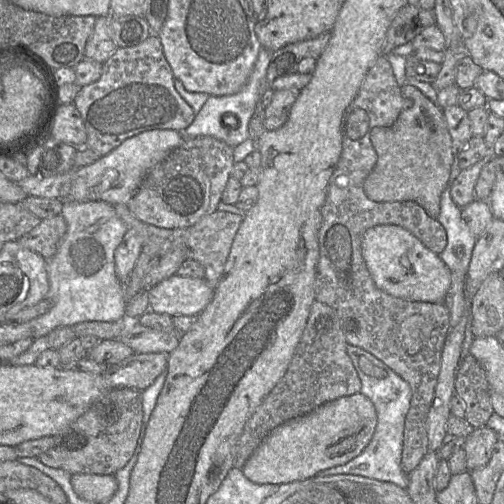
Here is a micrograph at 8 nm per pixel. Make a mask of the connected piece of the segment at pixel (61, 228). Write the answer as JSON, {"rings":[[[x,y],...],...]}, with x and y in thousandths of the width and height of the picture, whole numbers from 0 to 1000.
{"rings":[[[121,429],[81,437],[79,444],[34,478],[44,488],[79,504],[87,514],[101,512],[133,456],[129,435]]]}

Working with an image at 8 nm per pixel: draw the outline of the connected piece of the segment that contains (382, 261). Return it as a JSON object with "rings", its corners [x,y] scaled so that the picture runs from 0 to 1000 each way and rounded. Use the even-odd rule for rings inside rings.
{"rings":[[[748,446],[718,468],[718,508],[744,565],[808,597],[881,601],[895,563],[895,536],[810,456],[788,446]]]}

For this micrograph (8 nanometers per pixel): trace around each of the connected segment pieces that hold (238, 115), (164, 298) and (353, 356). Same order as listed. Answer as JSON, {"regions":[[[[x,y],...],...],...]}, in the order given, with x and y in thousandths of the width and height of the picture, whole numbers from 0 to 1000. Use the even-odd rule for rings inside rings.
{"regions":[[[[518,97],[500,147],[482,175],[464,188],[417,190],[401,216],[389,226],[383,242],[367,258],[357,258],[355,262],[361,264],[369,276],[401,270],[423,272],[460,294],[496,274],[496,236],[522,185],[536,175],[528,165],[528,147],[540,107],[542,105],[526,97]]],[[[343,546],[296,573],[296,617],[341,629],[395,625],[419,597],[425,573],[405,552]]],[[[688,683],[687,694],[716,754],[714,780],[730,788],[742,802],[748,821],[748,843],[734,877],[710,905],[681,923],[639,933],[625,944],[696,940],[762,956],[778,956],[806,970],[812,960],[812,940],[802,937],[796,927],[796,903],[804,829],[817,792],[813,764],[758,716],[716,688]],[[716,708],[724,708],[740,724],[758,732],[764,738],[764,748],[744,750],[726,742],[714,726]]]]}

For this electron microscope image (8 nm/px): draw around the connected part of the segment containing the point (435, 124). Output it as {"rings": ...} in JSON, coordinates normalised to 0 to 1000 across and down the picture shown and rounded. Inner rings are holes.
{"rings":[[[804,167],[796,171],[796,185],[806,196],[813,196],[817,200],[817,208],[804,214],[794,228],[790,230],[786,242],[772,252],[744,252],[736,258],[734,276],[736,284],[748,304],[748,323],[734,345],[722,359],[720,375],[726,389],[742,399],[742,401],[796,401],[796,399],[817,399],[833,407],[837,413],[843,415],[847,425],[857,435],[867,435],[873,423],[873,397],[875,387],[889,363],[889,355],[893,349],[895,327],[901,315],[899,308],[899,284],[897,274],[891,264],[887,244],[883,232],[879,228],[879,216],[867,208],[865,204],[857,202],[851,194],[847,194],[831,177],[821,171]]]}

